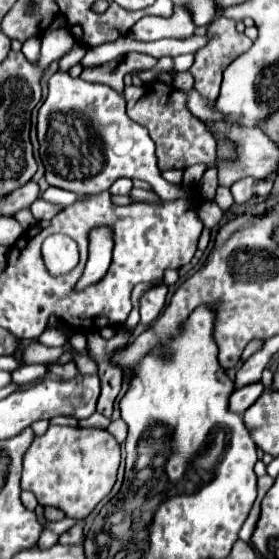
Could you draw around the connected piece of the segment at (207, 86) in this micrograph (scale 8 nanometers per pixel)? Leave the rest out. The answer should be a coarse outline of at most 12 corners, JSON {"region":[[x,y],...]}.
{"region":[[216,17],[196,51],[196,91],[214,101],[222,71],[252,41],[236,21]]}

